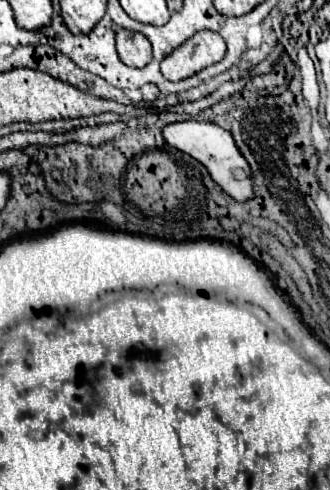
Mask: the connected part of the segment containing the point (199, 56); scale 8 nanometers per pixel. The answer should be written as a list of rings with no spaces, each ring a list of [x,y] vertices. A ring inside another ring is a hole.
[[[201,30],[161,62],[161,74],[171,82],[179,82],[223,60],[225,52],[225,42],[217,32]]]

